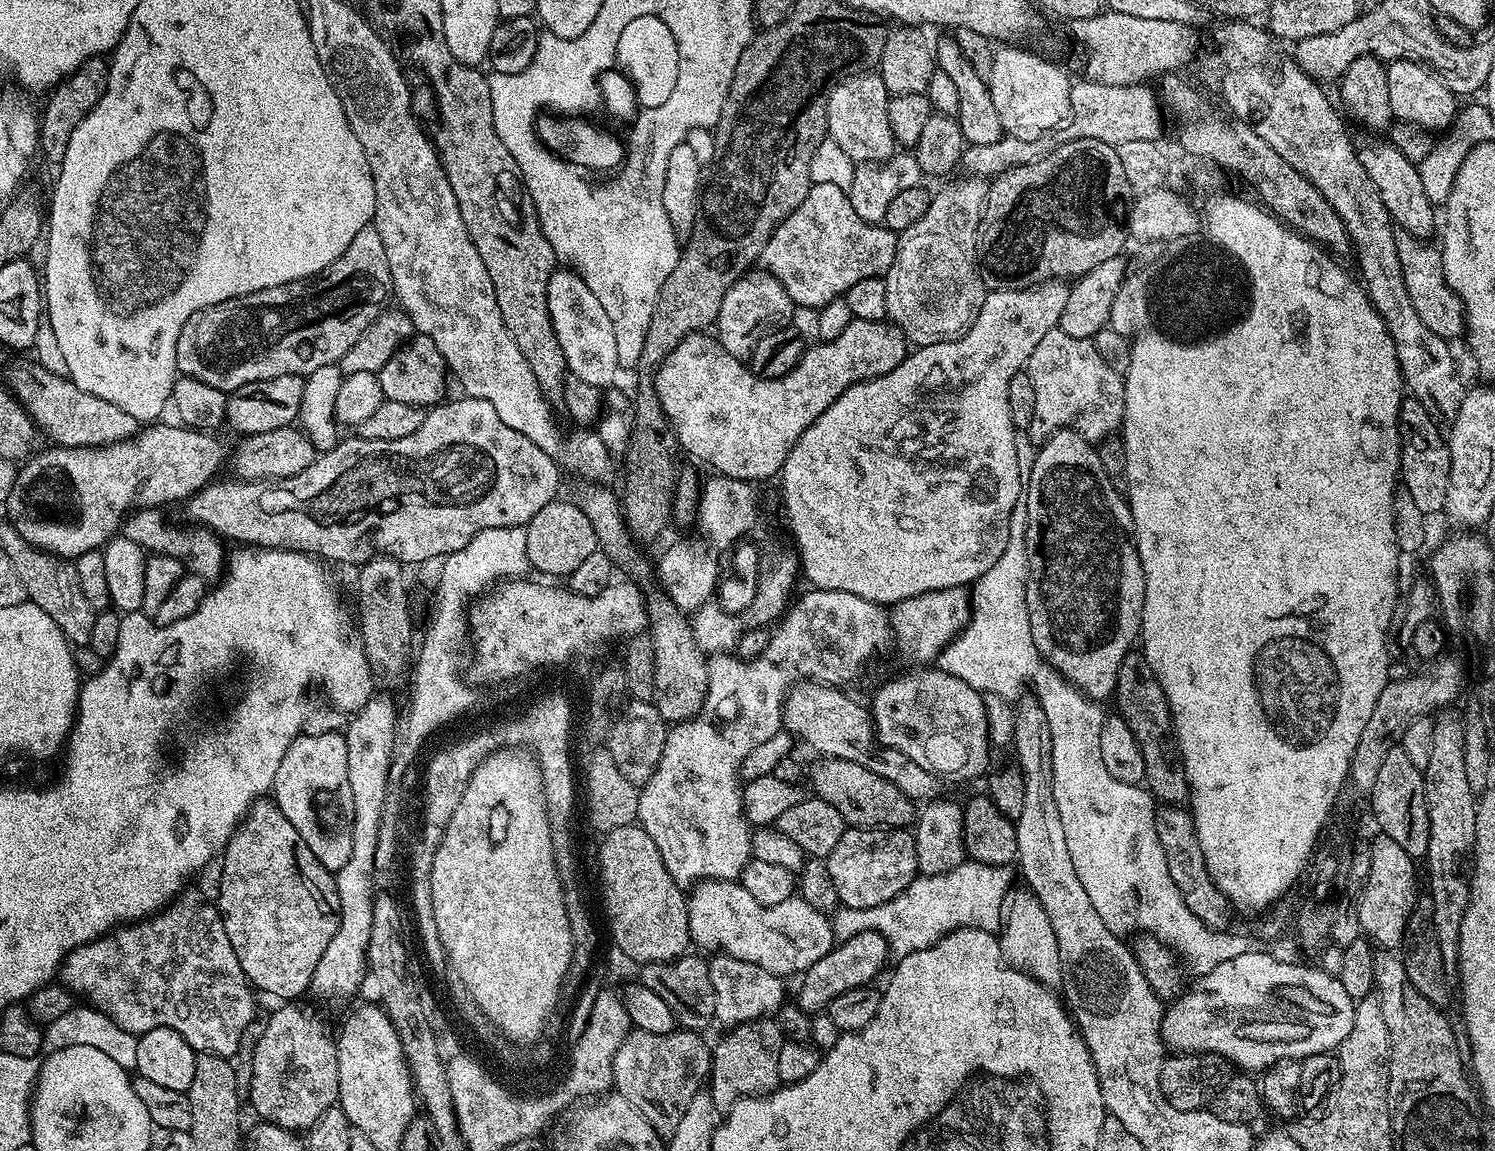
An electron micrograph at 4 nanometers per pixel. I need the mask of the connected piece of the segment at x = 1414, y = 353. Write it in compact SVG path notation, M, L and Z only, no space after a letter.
M1236 18L1231 22L1224 22L1213 34L1212 44L1216 47L1216 53L1204 64L1205 82L1216 88L1217 94L1224 99L1223 107L1235 119L1245 121L1254 130L1254 134L1262 138L1262 142L1268 143L1277 154L1282 154L1282 158L1286 158L1286 162L1290 162L1290 166L1294 166L1294 170L1306 177L1320 191L1322 198L1330 202L1338 218L1342 218L1352 240L1354 254L1360 262L1359 279L1394 342L1400 374L1404 377L1407 391L1420 400L1422 406L1426 406L1433 416L1455 416L1458 406L1462 406L1466 384L1456 377L1456 360L1452 357L1453 345L1434 334L1434 330L1430 330L1430 326L1426 326L1426 322L1418 318L1418 310L1414 310L1414 302L1410 302L1410 294L1406 294L1402 262L1398 262L1398 249L1394 246L1397 227L1392 223L1392 216L1378 195L1378 186L1370 182L1370 174L1366 174L1362 166L1357 145L1352 145L1352 140L1344 129L1344 120L1336 113L1335 106L1328 101L1327 94L1320 89L1323 87L1302 71L1295 59L1288 57L1287 60L1286 57L1280 56L1273 37L1263 27L1255 28L1252 24L1255 23Z

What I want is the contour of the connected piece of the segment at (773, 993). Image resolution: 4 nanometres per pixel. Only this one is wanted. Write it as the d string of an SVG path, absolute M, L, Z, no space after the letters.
M716 954L708 960L708 973L710 974L710 986L714 988L715 1019L717 1021L721 1020L724 1026L735 1026L737 1024L745 1024L751 1020L763 1020L771 1017L779 1012L781 1006L786 1002L786 996L784 996L785 981L779 976L762 970L762 966L754 966L750 962L742 962L733 956Z

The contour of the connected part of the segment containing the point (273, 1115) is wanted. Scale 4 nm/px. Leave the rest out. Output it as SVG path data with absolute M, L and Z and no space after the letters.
M288 1002L266 1019L266 1030L254 1049L250 1090L246 1100L252 1103L254 1111L265 1124L276 1124L287 1128L289 1132L313 1128L328 1108L339 1101L338 1094L338 1058L333 1033L328 1033L328 1024L312 1008L299 1008L299 1003Z

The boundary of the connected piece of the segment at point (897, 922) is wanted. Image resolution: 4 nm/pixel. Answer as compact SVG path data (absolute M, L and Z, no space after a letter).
M965 862L954 866L954 870L946 870L942 874L930 874L929 876L920 874L917 875L915 880L910 882L910 886L906 886L906 890L902 890L902 894L898 894L891 902L882 902L882 906L874 906L873 908L867 908L866 910L858 910L857 908L846 908L843 906L837 907L835 911L831 913L830 919L832 921L832 935L837 941L849 940L854 938L854 934L859 932L877 932L882 934L882 938L886 938L888 943L888 951L893 957L899 958L902 956L909 956L914 954L918 950L926 950L930 946L934 946L940 941L940 937L945 936L947 932L951 932L954 928L981 928L990 933L995 933L1000 926L1000 911L1002 910L1002 898L1004 893L1009 888L1013 887L1014 880L1012 880L1011 867L1005 866L1003 868L995 868L989 864L977 864L975 862Z

